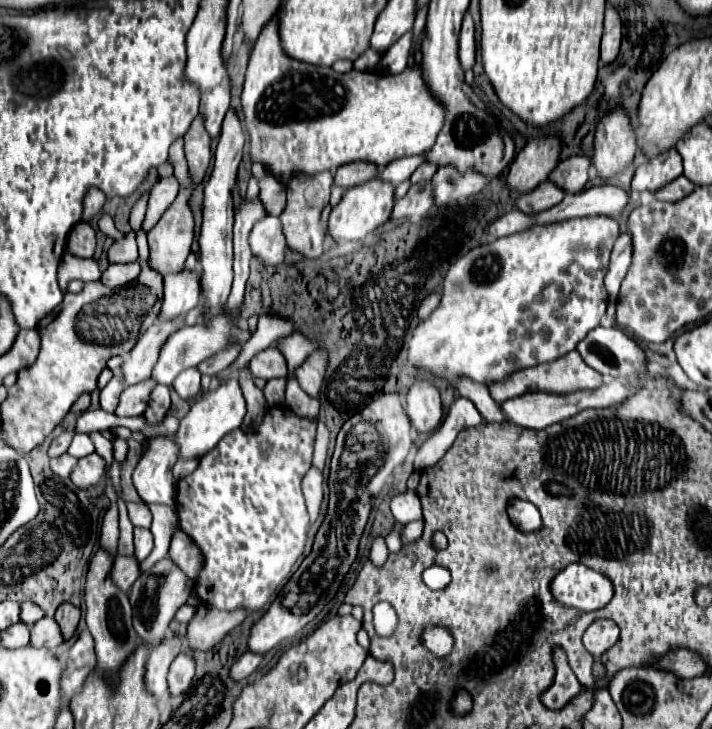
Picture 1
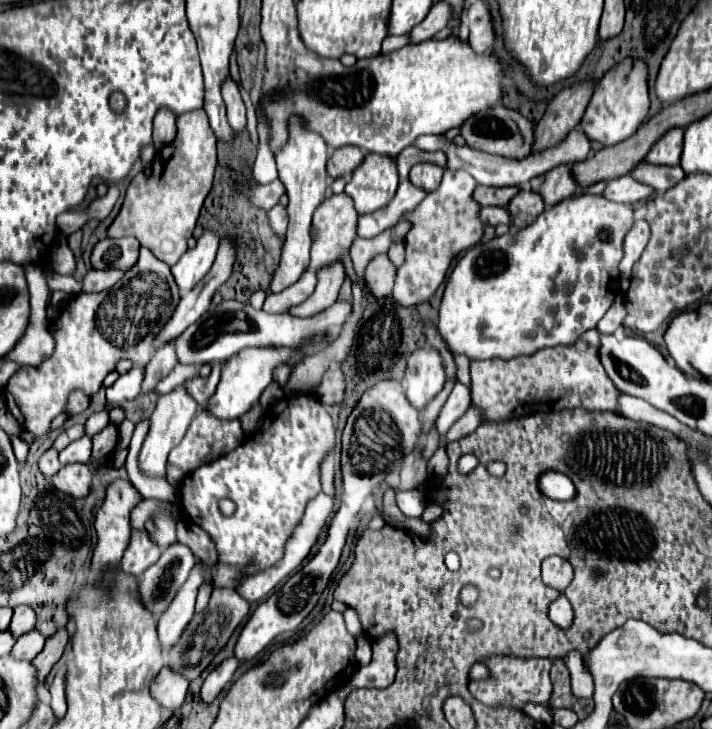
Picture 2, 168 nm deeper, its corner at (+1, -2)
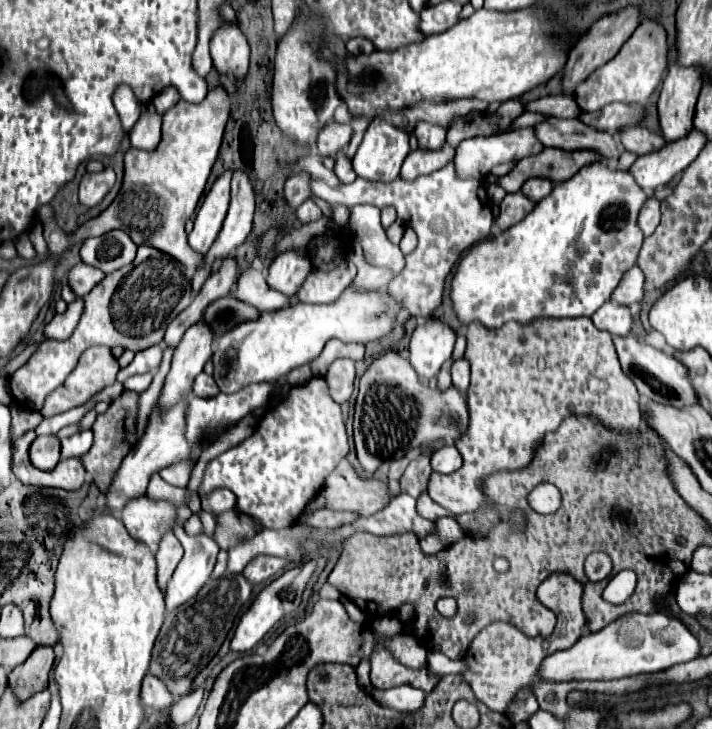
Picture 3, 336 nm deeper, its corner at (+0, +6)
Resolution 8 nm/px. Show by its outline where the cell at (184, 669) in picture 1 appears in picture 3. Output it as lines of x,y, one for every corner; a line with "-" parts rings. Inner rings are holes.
146,674
146,678
142,680
142,706
164,710
172,702
174,700
172,700
172,694
168,692
168,688
152,674

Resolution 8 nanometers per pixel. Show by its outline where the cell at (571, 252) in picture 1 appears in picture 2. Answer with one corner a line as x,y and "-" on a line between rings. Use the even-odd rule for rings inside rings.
577,196
577,198
569,198
563,200
551,208
547,208
533,224
525,226
523,230
511,230
505,236
497,236
489,242
479,242
473,248
469,248
459,262
455,264
447,286
445,286
445,294
441,300
441,308
439,308
439,324
437,330
443,336
443,340
447,342
449,350
453,354
463,354
467,356
471,362
473,360
493,360
493,358
501,358
501,360
511,360
511,358
519,358
519,356
531,356
537,350
543,348
555,348
555,346
571,346
579,340
579,336
587,330
597,328
597,322
603,318
603,314
609,310
615,294
613,294
613,282
617,282
617,264
623,258
621,246
623,246
623,238
627,234
627,230
633,224
633,208
629,204
615,204
609,202
605,198
599,196

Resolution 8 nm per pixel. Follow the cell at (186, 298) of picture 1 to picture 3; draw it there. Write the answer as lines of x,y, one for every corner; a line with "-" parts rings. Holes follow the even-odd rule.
226,170
222,176
216,178
210,192
206,194
196,218
194,218
194,230
188,236
188,242
194,250
206,254
212,242
216,240
224,216
228,212
230,204
230,178
232,170

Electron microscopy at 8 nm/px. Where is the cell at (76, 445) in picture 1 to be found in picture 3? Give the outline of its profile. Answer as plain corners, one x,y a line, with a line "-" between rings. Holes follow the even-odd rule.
91,429
78,432
70,438
62,440
62,458
80,458
84,452
90,450
93,443
93,432

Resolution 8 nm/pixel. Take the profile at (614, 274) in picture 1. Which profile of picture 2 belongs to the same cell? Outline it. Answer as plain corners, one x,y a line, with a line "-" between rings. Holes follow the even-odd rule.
635,220
623,242
623,260
619,262
619,278
629,278
633,264
639,260
649,240
649,226
645,220

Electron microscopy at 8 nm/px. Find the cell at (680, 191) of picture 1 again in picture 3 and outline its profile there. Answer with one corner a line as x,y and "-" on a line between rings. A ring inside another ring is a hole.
622,126
618,134
620,134
620,144
624,146
624,150
634,152
638,156
644,156
664,146
662,136
646,130
644,126

